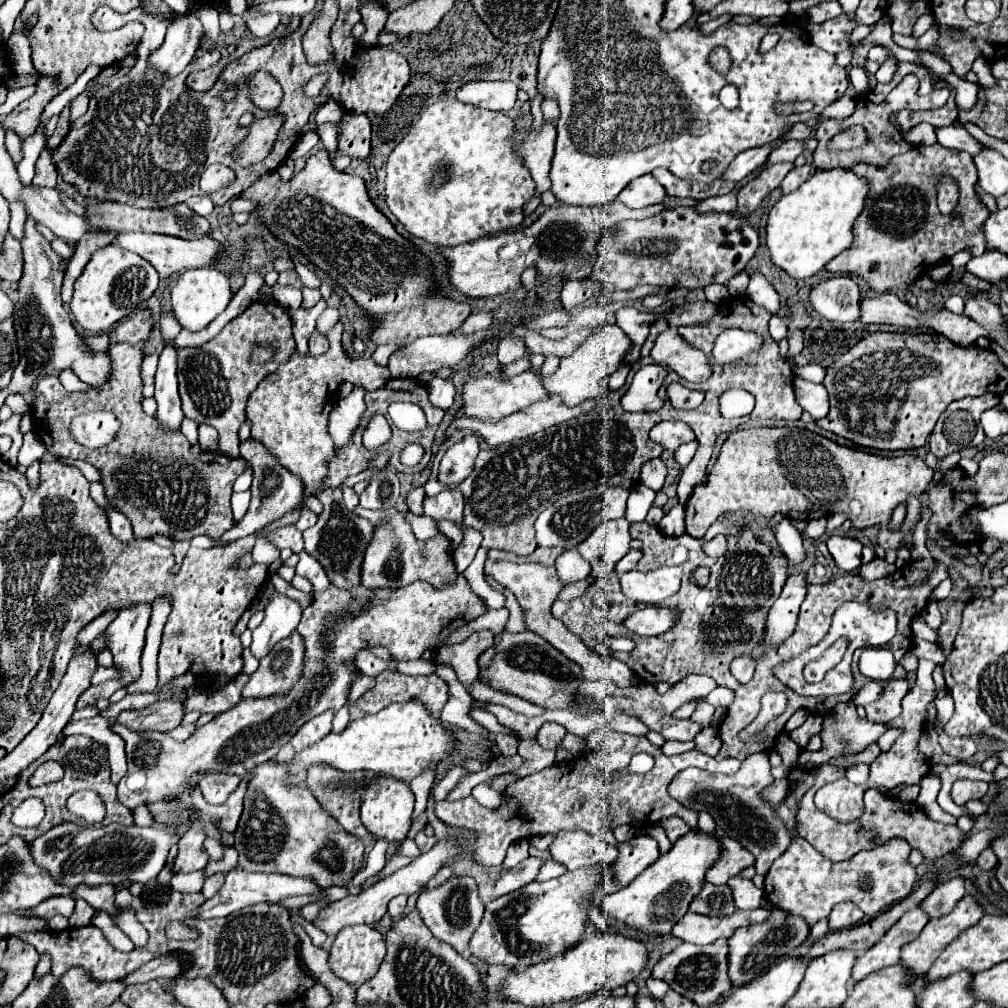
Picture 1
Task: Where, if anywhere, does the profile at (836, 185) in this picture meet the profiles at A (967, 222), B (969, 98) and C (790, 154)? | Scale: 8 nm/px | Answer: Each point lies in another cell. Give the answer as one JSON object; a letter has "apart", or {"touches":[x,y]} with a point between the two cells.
{"A":{"touches":[858,216]},"B":"apart","C":"apart"}

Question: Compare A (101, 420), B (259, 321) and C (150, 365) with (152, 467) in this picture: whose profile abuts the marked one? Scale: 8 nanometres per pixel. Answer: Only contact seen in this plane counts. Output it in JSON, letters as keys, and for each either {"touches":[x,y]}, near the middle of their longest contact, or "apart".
{"A":{"touches":[93,411]},"B":{"touches":[228,455]},"C":{"touches":[141,378]}}

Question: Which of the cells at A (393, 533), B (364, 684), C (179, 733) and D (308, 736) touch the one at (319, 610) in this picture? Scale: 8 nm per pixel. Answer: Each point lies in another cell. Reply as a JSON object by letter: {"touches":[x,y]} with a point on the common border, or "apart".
{"A":{"touches":[411,583]},"B":{"touches":[349,689]},"C":{"touches":[180,740]},"D":{"touches":[311,719]}}

